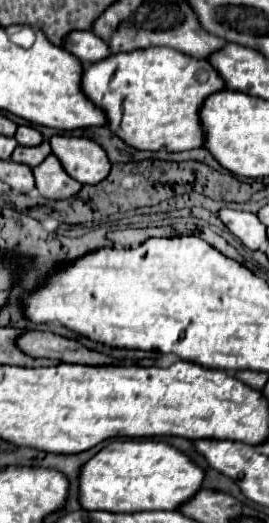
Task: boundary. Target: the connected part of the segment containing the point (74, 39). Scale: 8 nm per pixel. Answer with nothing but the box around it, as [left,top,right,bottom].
[63,30,111,64]

